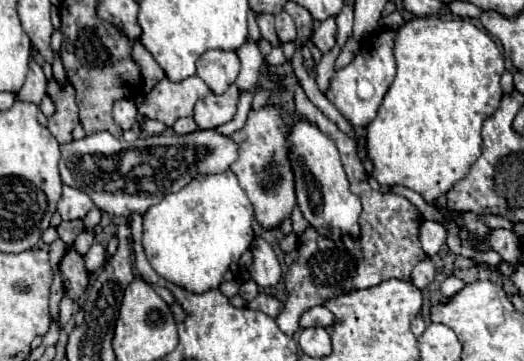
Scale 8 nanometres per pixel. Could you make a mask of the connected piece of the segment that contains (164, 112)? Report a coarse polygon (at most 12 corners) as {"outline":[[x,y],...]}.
{"outline":[[199,76],[163,78],[139,106],[145,118],[171,126],[193,116],[209,94]]}

